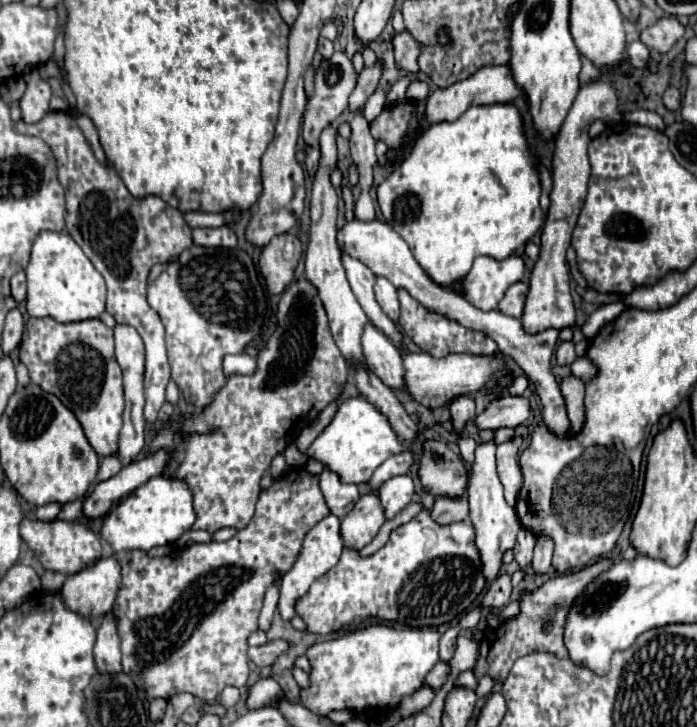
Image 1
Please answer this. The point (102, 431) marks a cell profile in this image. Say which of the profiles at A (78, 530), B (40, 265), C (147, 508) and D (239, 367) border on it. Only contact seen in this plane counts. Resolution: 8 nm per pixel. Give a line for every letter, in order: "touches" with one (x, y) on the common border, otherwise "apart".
A: apart
B: touches (61, 321)
C: apart
D: apart

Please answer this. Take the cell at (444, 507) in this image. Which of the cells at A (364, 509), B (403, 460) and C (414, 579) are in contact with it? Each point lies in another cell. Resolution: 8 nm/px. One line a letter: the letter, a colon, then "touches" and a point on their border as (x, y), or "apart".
A: apart
B: apart
C: touches (447, 523)

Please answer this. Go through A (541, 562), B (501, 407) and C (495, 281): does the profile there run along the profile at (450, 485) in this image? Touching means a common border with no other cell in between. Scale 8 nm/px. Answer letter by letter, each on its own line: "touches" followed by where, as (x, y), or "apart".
A: apart
B: apart
C: apart

